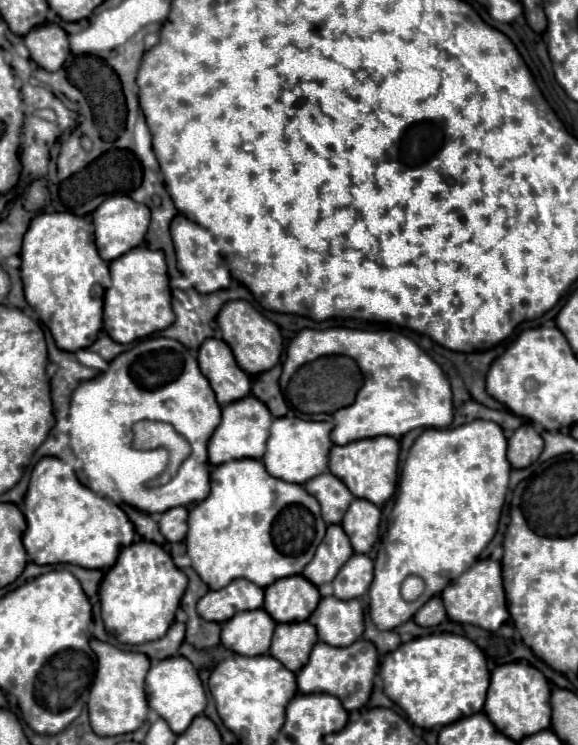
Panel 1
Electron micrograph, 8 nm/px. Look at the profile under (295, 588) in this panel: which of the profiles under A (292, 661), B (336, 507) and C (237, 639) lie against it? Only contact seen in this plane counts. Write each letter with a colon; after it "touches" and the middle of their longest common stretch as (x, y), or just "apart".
A: touches (292, 621)
B: apart
C: touches (269, 615)

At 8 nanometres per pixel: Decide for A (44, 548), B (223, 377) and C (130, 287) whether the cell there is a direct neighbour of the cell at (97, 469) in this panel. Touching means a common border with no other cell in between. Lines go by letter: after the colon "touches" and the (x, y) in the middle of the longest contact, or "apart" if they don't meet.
A: touches (91, 489)
B: touches (206, 380)
C: touches (144, 338)

